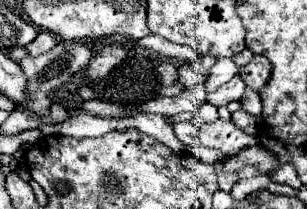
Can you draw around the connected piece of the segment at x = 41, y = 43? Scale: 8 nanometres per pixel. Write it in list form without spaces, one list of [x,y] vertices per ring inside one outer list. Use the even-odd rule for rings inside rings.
[[[41,32],[31,44],[26,46],[27,53],[31,56],[39,56],[39,54],[45,54],[45,52],[49,52],[51,48],[53,48],[57,44],[55,42],[55,38],[51,38],[51,36],[47,36],[45,32]]]

